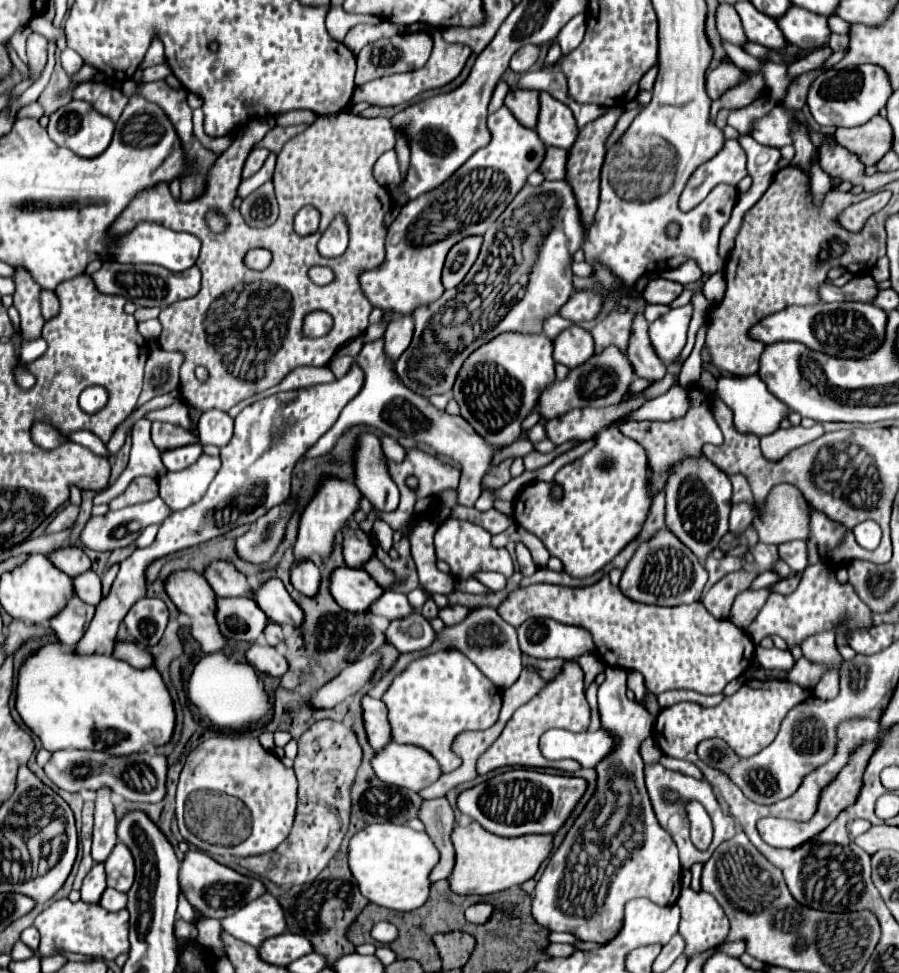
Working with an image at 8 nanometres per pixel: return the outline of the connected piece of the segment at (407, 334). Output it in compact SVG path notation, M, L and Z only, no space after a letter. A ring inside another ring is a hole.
M398 314L396 320L390 322L390 326L388 326L386 334L384 334L384 340L386 340L386 354L392 360L398 360L402 350L406 350L410 346L412 332L414 332L414 318L412 318L412 314L408 314L408 316Z

